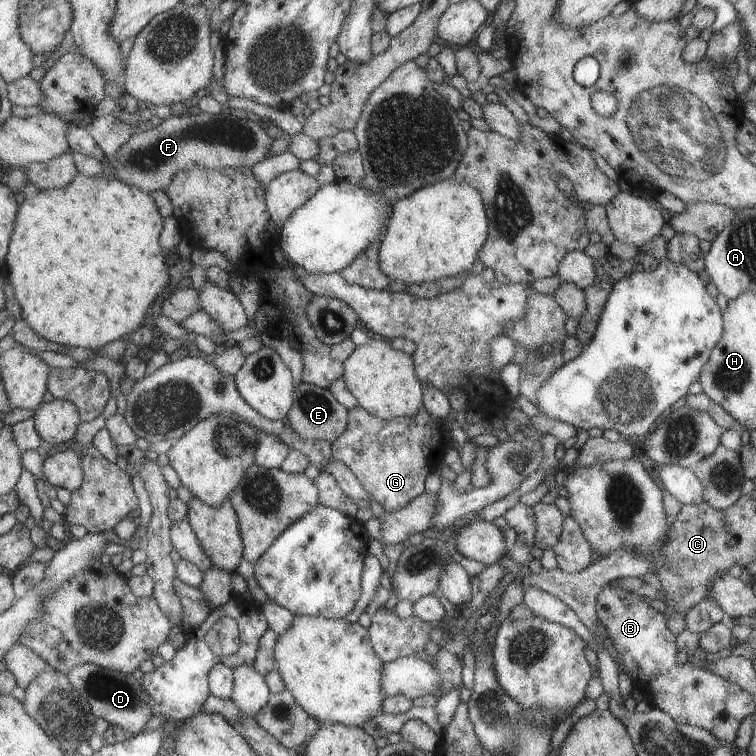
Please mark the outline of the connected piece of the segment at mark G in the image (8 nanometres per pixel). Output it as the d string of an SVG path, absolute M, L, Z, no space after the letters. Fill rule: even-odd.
M356 407L349 410L349 424L347 430L331 444L332 458L342 462L358 478L367 492L385 510L398 511L413 499L425 492L425 480L434 470L436 462L442 462L442 452L445 452L445 442L442 442L440 428L432 422L430 414L423 408L412 419L403 417L383 419L374 417L366 409Z

